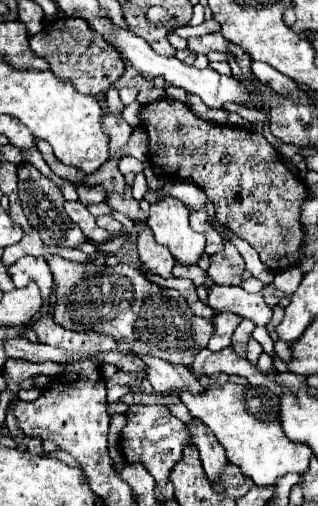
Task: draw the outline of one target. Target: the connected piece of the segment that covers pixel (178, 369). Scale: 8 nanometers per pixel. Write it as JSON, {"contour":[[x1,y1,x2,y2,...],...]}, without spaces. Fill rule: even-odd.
{"contour":[[139,355,141,361,145,361,145,375,149,383,153,385,155,391,167,391,167,389,179,389,179,391,191,391,199,393,203,391,203,385,199,379,191,375,191,371,185,365,173,365,169,361,149,357,149,355]]}

